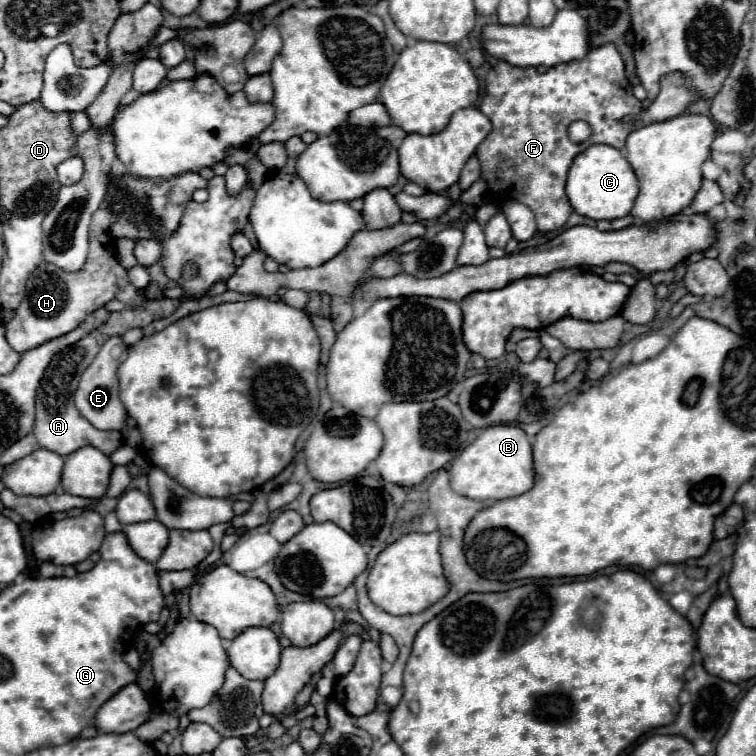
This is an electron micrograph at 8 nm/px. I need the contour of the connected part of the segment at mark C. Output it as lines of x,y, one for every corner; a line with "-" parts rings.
593,144
573,160
567,174
565,192
571,202
571,208
577,214
587,216
591,220
617,220
631,212
633,202
639,194
639,184
623,152
613,146

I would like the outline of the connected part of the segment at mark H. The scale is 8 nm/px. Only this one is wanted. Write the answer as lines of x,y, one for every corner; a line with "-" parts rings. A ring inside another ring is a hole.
103,206
93,214
93,246
89,250
85,266
79,272
65,272
53,264
41,264
31,274
31,278
27,280
23,302
15,310
15,316
5,324
5,338
15,352
23,354
31,348
41,346
43,342
49,342
75,330
85,320
85,316
89,316
113,298
121,300
123,304
129,304
131,308
139,306
145,300
141,290
133,288
127,280
127,270
115,260
109,224
113,224
113,212
109,212
109,206

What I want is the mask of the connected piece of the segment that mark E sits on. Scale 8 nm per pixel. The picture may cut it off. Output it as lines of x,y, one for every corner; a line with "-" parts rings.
111,336
99,350
99,354
95,356
95,360
89,364
89,368
81,374
77,392
75,392
75,406
81,412
81,416
85,416
95,428
99,430
121,430
123,436
127,438
127,444
137,448
141,444
141,436
137,432
137,428
129,430
125,426
125,418
127,418
127,410
123,408
121,400
119,400
119,382
117,382
117,366
125,360
127,356
127,346
123,344
123,340
119,336

